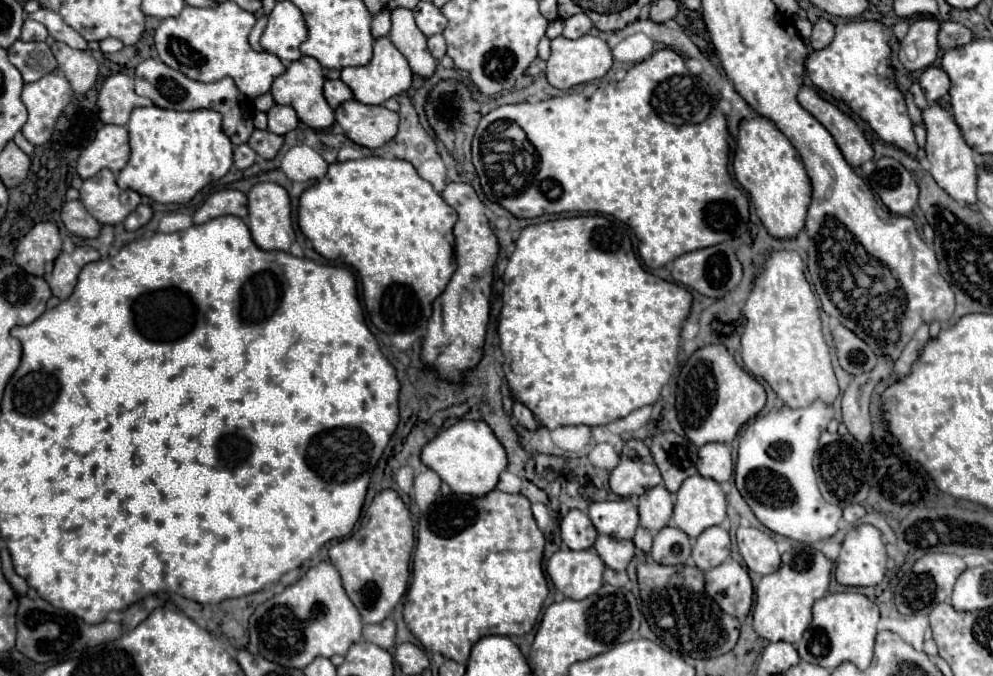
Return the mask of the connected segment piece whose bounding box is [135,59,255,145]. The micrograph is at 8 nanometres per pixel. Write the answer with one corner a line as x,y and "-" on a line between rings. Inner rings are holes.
147,59
147,61
139,63
135,69
135,91
137,91
137,95
151,99
157,107
163,107
163,109
195,111
195,109
205,107
205,109
219,111
223,115
223,131
231,139
233,145
247,143
249,135
255,129
253,127
253,113
255,113
253,101
247,99
245,95
241,95
241,91
237,89
233,79
229,79
229,77
213,81
213,83
201,83
201,81
189,79
181,71
167,67
159,59
-
211,103
213,103
213,107
209,107

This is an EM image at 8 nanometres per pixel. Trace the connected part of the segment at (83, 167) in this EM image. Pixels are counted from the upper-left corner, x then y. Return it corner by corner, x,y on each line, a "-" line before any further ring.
103,125
89,147
77,159
77,173
81,179
97,175
101,169
111,169
119,173
131,157
127,127

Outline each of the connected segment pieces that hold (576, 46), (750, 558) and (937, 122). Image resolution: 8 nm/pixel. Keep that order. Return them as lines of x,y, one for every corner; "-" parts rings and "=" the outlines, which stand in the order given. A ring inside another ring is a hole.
583,35
577,41
571,41
571,39
565,39
565,37
555,37
551,41
551,57
547,59
545,75
547,75
547,79
553,87
571,89
575,85
601,79
611,69
611,65
613,65
611,49
603,39
593,37
593,35
=
739,527
737,529
737,547
741,549
741,557
747,563
749,571
759,575
769,575
777,571
781,565
781,555
777,551
775,541
753,527
=
931,103
929,107
925,107
921,111
921,117
923,117
923,125
927,129
925,153
931,163
929,173
933,175
933,179
937,181
937,185
941,189
945,189
945,191
949,191
949,195
953,195
953,199
957,199
961,203
975,203
977,201
977,197
975,197
977,159
975,159
973,149
965,143
959,125
951,117
951,113
947,109
943,109
939,103

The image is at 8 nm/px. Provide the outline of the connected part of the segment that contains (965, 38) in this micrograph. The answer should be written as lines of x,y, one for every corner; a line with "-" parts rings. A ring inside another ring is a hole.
943,21
941,31
939,31
939,47
941,49
953,49
959,45
967,45
973,41
973,33
963,27
961,23
953,21

